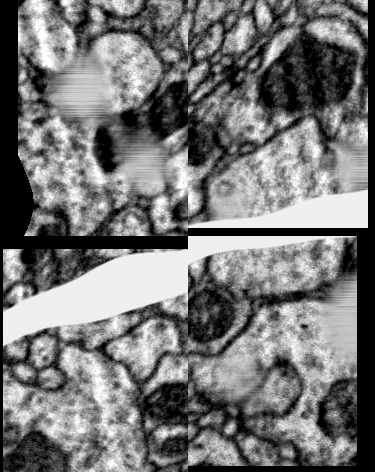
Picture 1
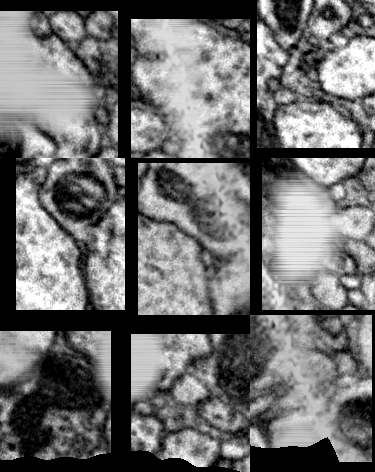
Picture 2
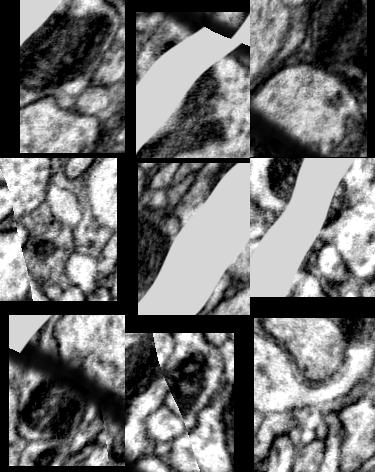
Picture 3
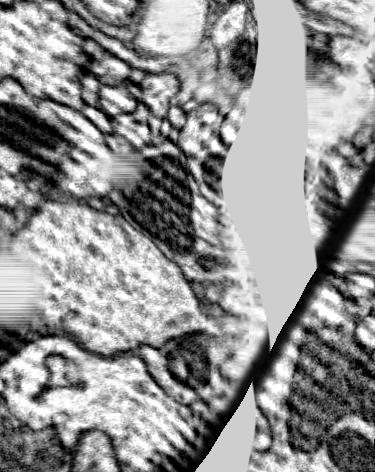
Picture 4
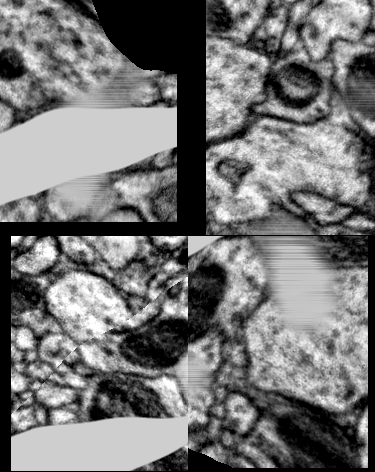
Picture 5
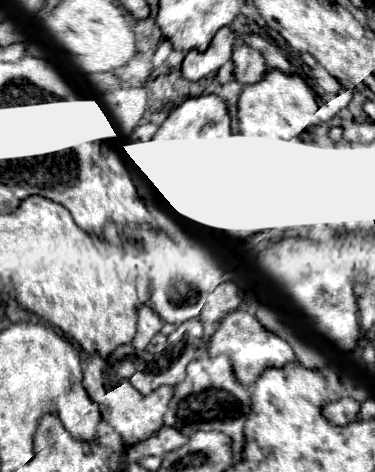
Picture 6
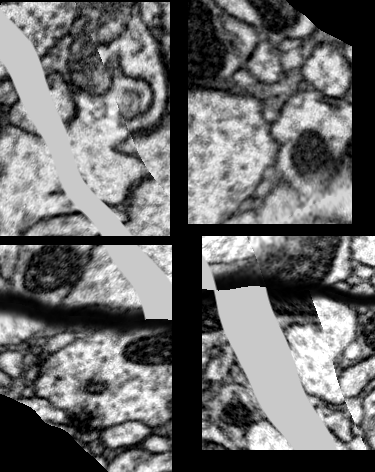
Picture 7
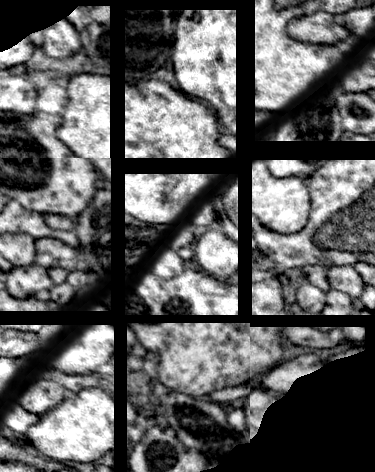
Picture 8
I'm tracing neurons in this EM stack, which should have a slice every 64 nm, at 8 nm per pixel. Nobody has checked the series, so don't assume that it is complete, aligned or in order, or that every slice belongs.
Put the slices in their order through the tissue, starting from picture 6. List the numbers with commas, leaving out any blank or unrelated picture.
6, 1, 2, 3, 8, 5, 4, 7

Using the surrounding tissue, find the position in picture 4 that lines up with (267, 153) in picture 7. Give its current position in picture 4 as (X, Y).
(55, 208)

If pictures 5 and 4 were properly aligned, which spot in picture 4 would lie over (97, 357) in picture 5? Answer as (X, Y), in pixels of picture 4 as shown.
(187, 144)

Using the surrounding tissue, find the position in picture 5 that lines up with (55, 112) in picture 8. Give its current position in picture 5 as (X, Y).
(236, 345)

